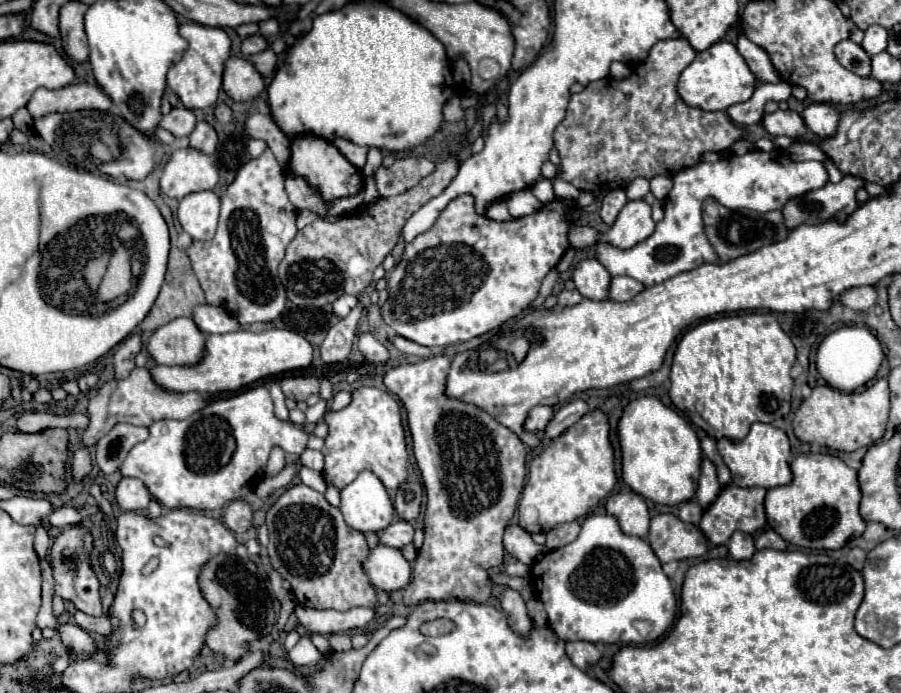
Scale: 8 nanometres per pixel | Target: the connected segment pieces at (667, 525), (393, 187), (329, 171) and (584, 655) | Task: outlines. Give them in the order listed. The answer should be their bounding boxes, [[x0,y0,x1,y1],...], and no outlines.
[[648,513,708,563],[374,157,434,197],[284,135,364,203],[566,641,600,671]]

